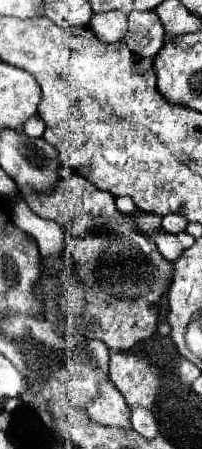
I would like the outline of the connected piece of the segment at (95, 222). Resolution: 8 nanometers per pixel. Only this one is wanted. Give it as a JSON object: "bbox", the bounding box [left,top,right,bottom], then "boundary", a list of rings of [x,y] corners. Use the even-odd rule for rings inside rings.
{"bbox":[21,173,171,351],"boundary":[[[79,173],[63,177],[57,183],[57,187],[53,189],[53,193],[37,195],[37,193],[25,189],[25,191],[21,191],[21,195],[35,215],[55,221],[55,223],[63,225],[67,231],[65,249],[67,249],[69,259],[73,261],[75,277],[83,285],[83,295],[85,295],[83,319],[89,323],[85,329],[85,337],[101,339],[109,349],[115,349],[115,351],[131,349],[137,341],[151,337],[157,329],[159,301],[171,283],[171,263],[167,259],[163,259],[163,255],[159,253],[153,239],[135,231],[133,219],[129,215],[123,215],[117,211],[115,197],[107,191],[97,189],[93,183],[85,181],[85,177]]]}

